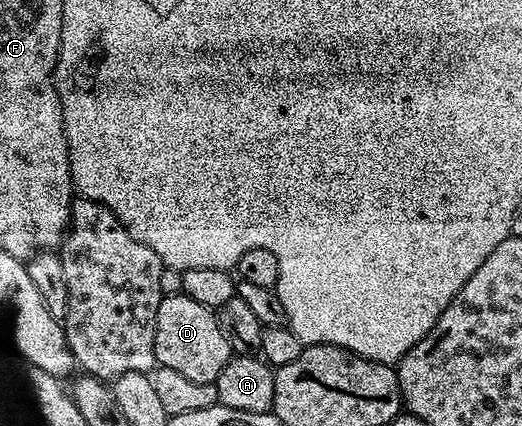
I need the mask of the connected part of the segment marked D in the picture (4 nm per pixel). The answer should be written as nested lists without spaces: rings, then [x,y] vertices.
[[[163,296],[156,314],[154,358],[161,367],[177,370],[192,378],[192,382],[212,384],[232,359],[232,353],[228,338],[220,334],[217,315],[211,309],[192,302],[187,296]]]

